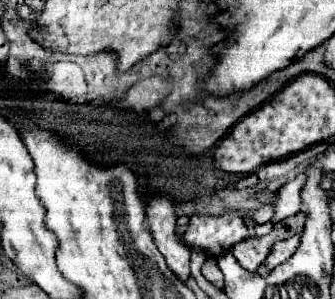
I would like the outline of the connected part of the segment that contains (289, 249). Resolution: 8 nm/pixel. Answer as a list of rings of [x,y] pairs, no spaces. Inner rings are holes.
[[[295,235],[295,237],[291,237],[291,239],[285,239],[285,241],[275,243],[275,249],[271,249],[269,257],[265,259],[267,267],[269,267],[269,269],[275,269],[279,263],[287,261],[287,259],[297,251],[297,247],[299,247],[299,237],[301,237],[301,235]]]

